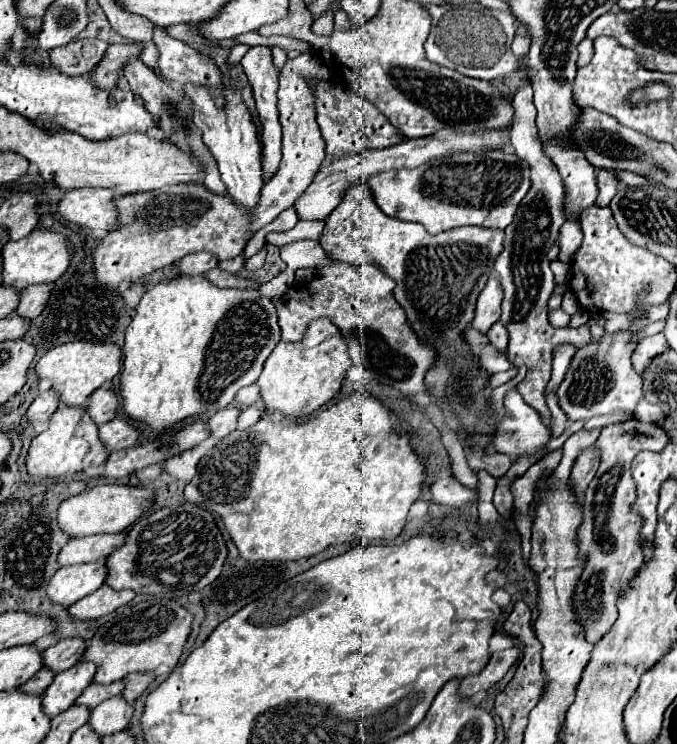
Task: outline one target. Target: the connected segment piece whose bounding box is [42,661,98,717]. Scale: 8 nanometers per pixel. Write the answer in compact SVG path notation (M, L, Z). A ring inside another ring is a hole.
M80 661L64 673L58 673L54 683L44 691L44 713L48 717L56 717L58 713L72 707L82 691L92 683L96 669L98 667L94 663Z

